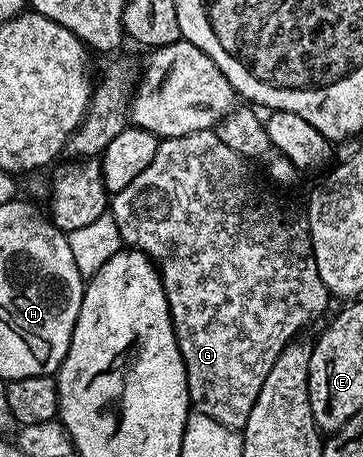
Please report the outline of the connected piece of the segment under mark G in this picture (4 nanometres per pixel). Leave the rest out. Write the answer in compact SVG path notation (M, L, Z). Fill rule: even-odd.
M214 130L169 136L159 140L153 162L109 200L109 214L117 222L120 241L146 252L163 278L177 346L185 362L191 408L236 430L249 422L249 410L283 347L329 301L311 248L310 228L283 212L277 201L263 197L250 167Z

